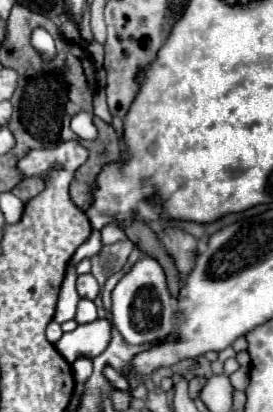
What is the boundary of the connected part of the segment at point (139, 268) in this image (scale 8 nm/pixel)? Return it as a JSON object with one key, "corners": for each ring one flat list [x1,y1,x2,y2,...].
{"corners":[[151,257,139,259,135,267,127,275,123,275,113,289,113,327,123,335,129,345,145,345,161,341,165,337,177,337,173,315,175,299,169,295,161,265]]}

